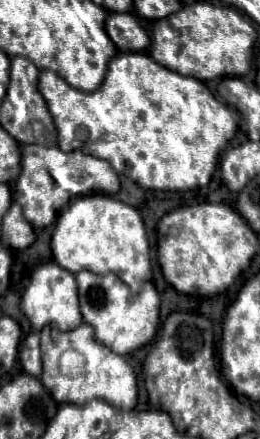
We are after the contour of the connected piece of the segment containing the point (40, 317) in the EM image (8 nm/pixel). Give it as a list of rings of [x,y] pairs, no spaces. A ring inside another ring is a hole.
[[[47,262],[47,264],[39,266],[33,272],[31,284],[27,286],[27,290],[23,294],[21,310],[25,312],[25,316],[29,318],[29,322],[33,324],[35,330],[41,330],[45,324],[51,324],[57,330],[73,330],[73,326],[79,326],[83,322],[81,310],[77,306],[75,276],[69,270],[57,266],[55,262]]]

